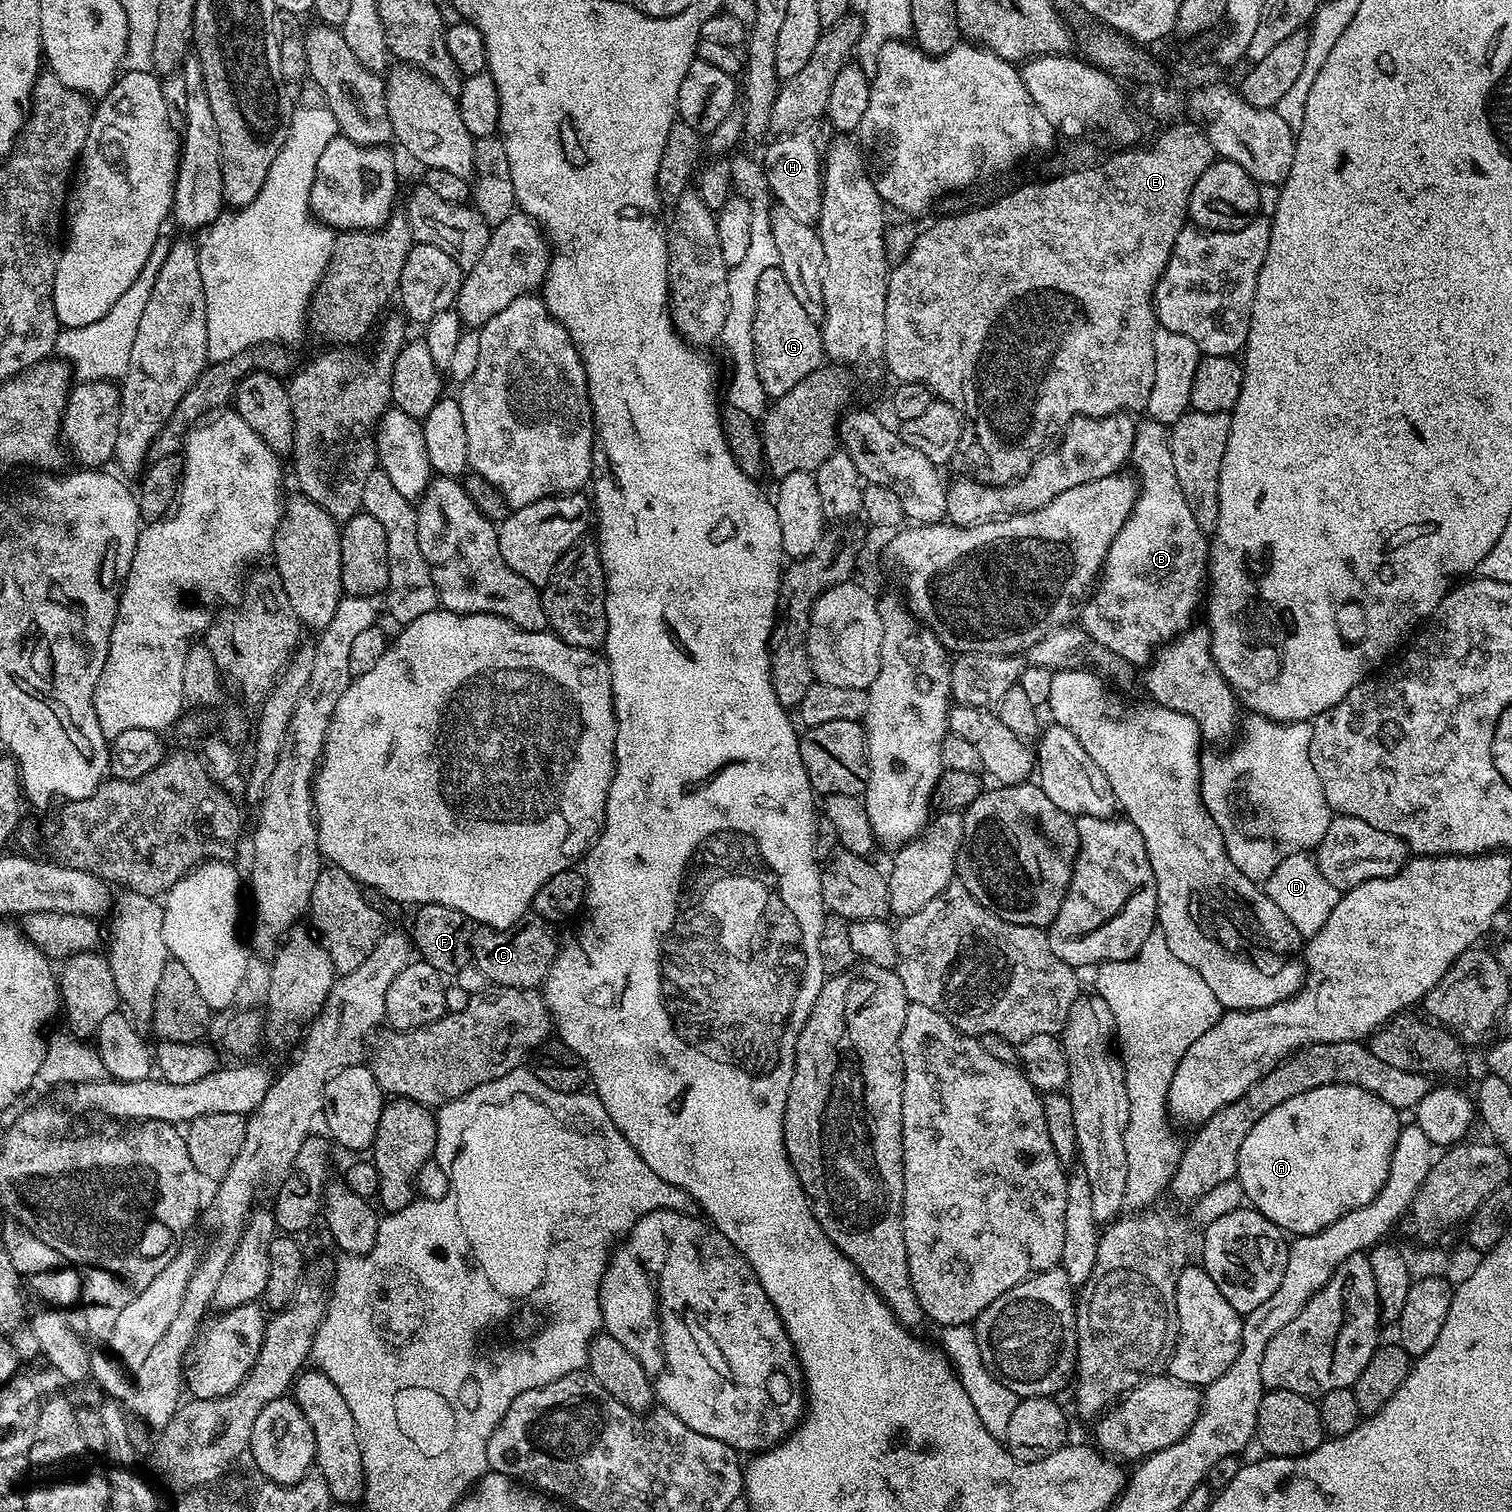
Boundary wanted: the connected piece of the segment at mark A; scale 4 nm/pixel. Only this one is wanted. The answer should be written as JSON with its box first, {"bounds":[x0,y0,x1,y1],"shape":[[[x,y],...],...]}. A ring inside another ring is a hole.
{"bounds":[1235,1084,1402,1236],"shape":[[[1345,1084],[1318,1086],[1318,1090],[1306,1090],[1306,1094],[1286,1098],[1286,1102],[1282,1102],[1282,1106],[1274,1106],[1274,1110],[1270,1110],[1270,1114],[1258,1118],[1258,1122],[1254,1122],[1254,1130],[1250,1130],[1250,1134],[1246,1134],[1246,1142],[1242,1142],[1242,1150],[1238,1150],[1235,1179],[1240,1181],[1245,1201],[1255,1211],[1261,1212],[1269,1222],[1277,1224],[1285,1233],[1296,1236],[1309,1236],[1311,1232],[1321,1232],[1322,1229],[1333,1224],[1338,1218],[1342,1218],[1350,1210],[1358,1210],[1362,1206],[1366,1206],[1381,1192],[1388,1177],[1394,1146],[1402,1127],[1402,1120],[1396,1117],[1395,1110],[1393,1105],[1382,1102],[1382,1098],[1378,1098],[1374,1093],[1362,1090],[1358,1086],[1346,1086]]]}

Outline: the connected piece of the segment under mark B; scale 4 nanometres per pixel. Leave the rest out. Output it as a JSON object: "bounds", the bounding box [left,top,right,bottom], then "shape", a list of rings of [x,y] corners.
{"bounds":[1078,418,1210,665],"shape":[[[1144,418],[1137,423],[1130,461],[1131,467],[1136,467],[1136,501],[1124,525],[1110,542],[1094,591],[1083,601],[1078,612],[1078,624],[1087,639],[1093,645],[1110,650],[1129,665],[1147,665],[1157,649],[1193,627],[1192,615],[1199,604],[1201,607],[1202,593],[1206,588],[1210,540],[1198,522],[1194,522],[1182,486],[1178,486],[1178,474],[1174,474],[1174,458],[1168,445],[1169,435],[1169,429],[1157,420]]]}

